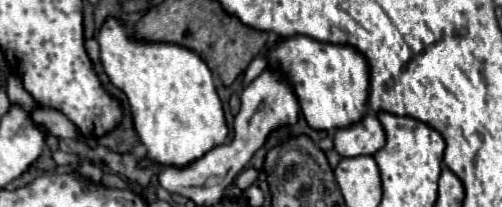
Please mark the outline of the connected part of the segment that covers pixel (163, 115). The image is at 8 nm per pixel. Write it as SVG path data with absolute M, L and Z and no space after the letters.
M109 16L103 22L103 26L97 34L97 40L101 46L103 68L109 76L109 80L127 94L135 130L143 142L143 146L147 148L147 156L151 160L165 164L165 166L187 166L193 160L201 158L205 152L209 152L213 146L225 142L227 124L225 124L221 100L215 92L213 76L211 76L207 64L199 58L199 54L195 54L193 50L179 46L179 44L147 42L147 40L133 38L127 32L127 26L113 16Z

